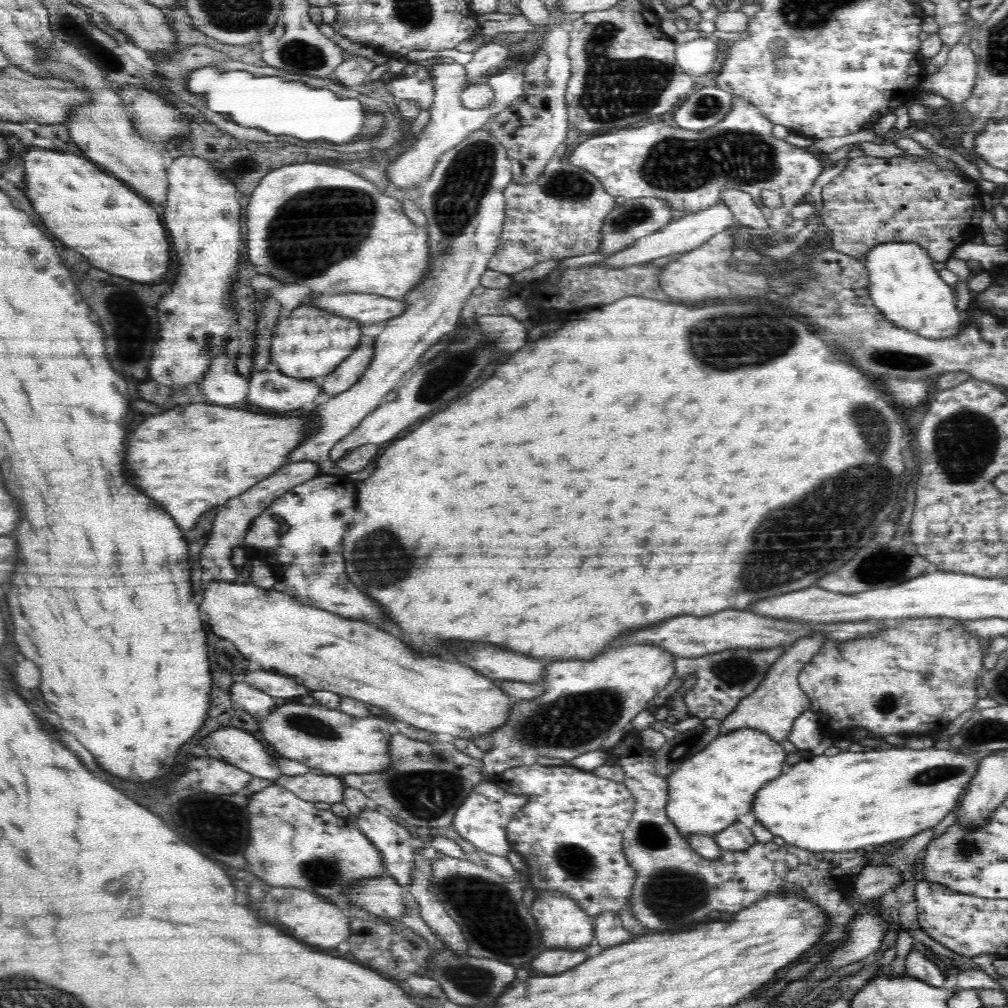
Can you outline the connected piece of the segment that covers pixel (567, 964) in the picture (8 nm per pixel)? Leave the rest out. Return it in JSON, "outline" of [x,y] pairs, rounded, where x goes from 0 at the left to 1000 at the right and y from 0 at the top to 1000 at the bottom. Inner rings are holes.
{"outline":[[[575,940],[575,942],[542,941],[528,952],[528,960],[538,968],[552,968],[552,966],[558,966],[558,964],[577,956],[583,950],[585,950],[585,940],[583,942],[581,940]]]}

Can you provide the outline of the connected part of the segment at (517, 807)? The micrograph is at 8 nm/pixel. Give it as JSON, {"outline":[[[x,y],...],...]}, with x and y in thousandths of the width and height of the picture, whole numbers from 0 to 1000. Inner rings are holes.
{"outline":[[[479,774],[468,782],[468,786],[462,790],[462,794],[452,804],[448,821],[456,831],[468,836],[472,842],[479,843],[492,849],[503,849],[508,843],[503,832],[504,816],[516,806],[523,797],[521,790],[502,786],[496,779],[487,774]]]}

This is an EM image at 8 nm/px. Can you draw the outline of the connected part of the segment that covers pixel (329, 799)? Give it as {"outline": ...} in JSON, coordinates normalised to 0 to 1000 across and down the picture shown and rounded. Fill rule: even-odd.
{"outline":[[[306,765],[296,770],[280,769],[274,778],[282,780],[306,796],[323,796],[327,799],[340,796],[341,784],[344,781],[338,771],[333,769],[313,769]]]}

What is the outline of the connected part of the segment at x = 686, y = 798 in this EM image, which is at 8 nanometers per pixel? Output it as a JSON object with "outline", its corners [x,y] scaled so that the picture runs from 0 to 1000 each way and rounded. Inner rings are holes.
{"outline":[[[747,722],[714,729],[662,772],[661,808],[680,831],[687,827],[712,827],[726,819],[734,808],[746,805],[750,786],[778,766],[781,750],[772,735]]]}

